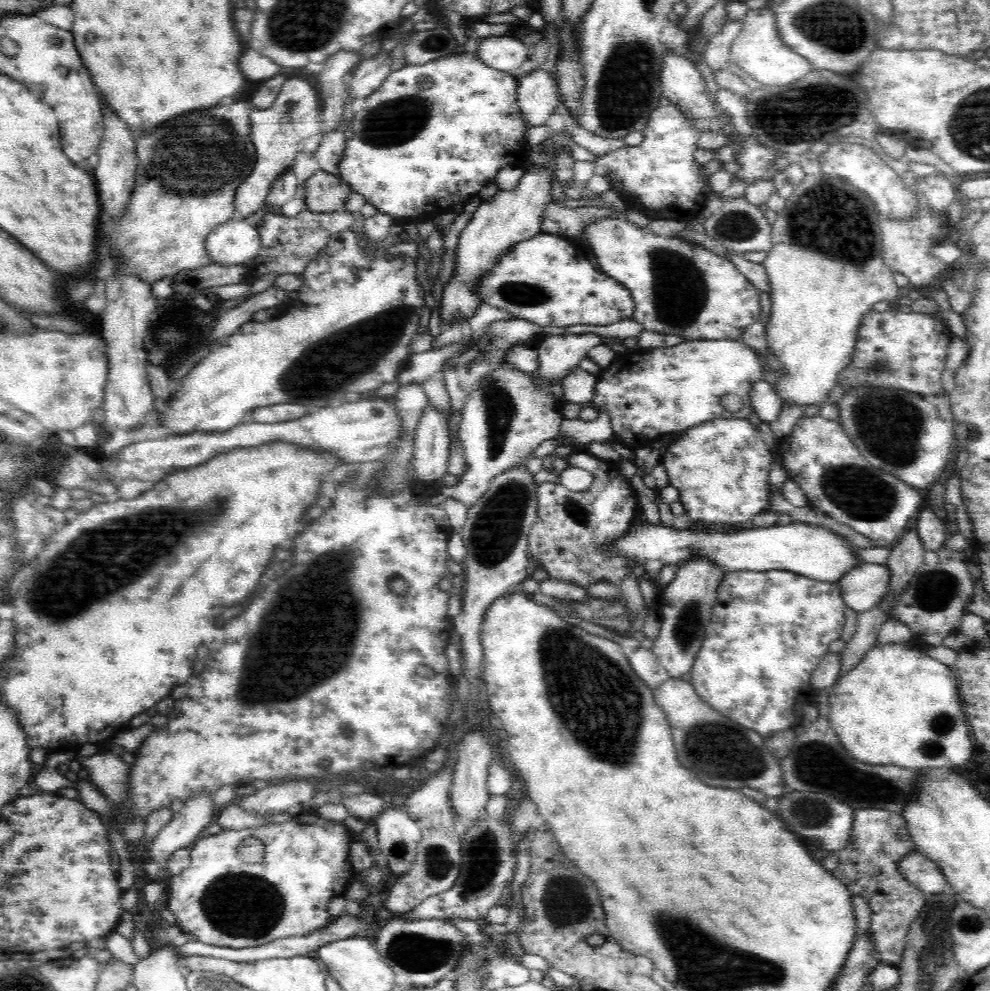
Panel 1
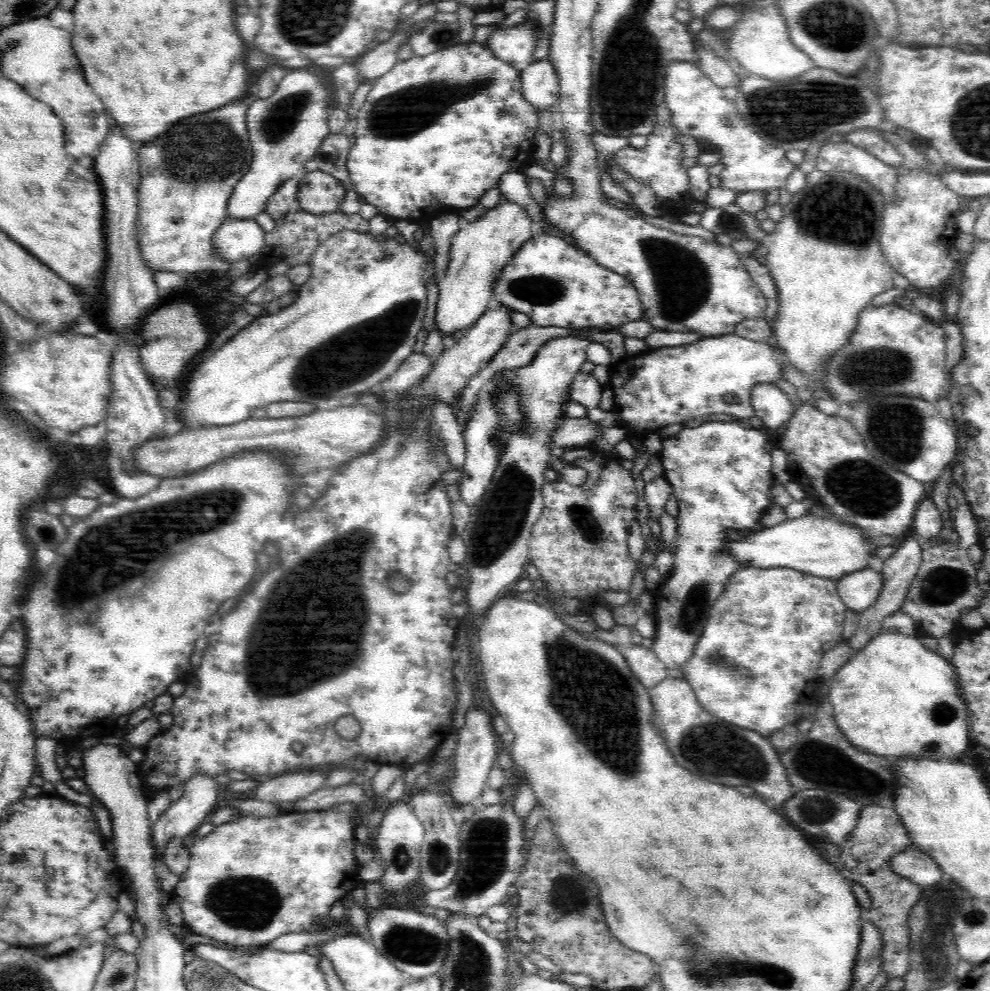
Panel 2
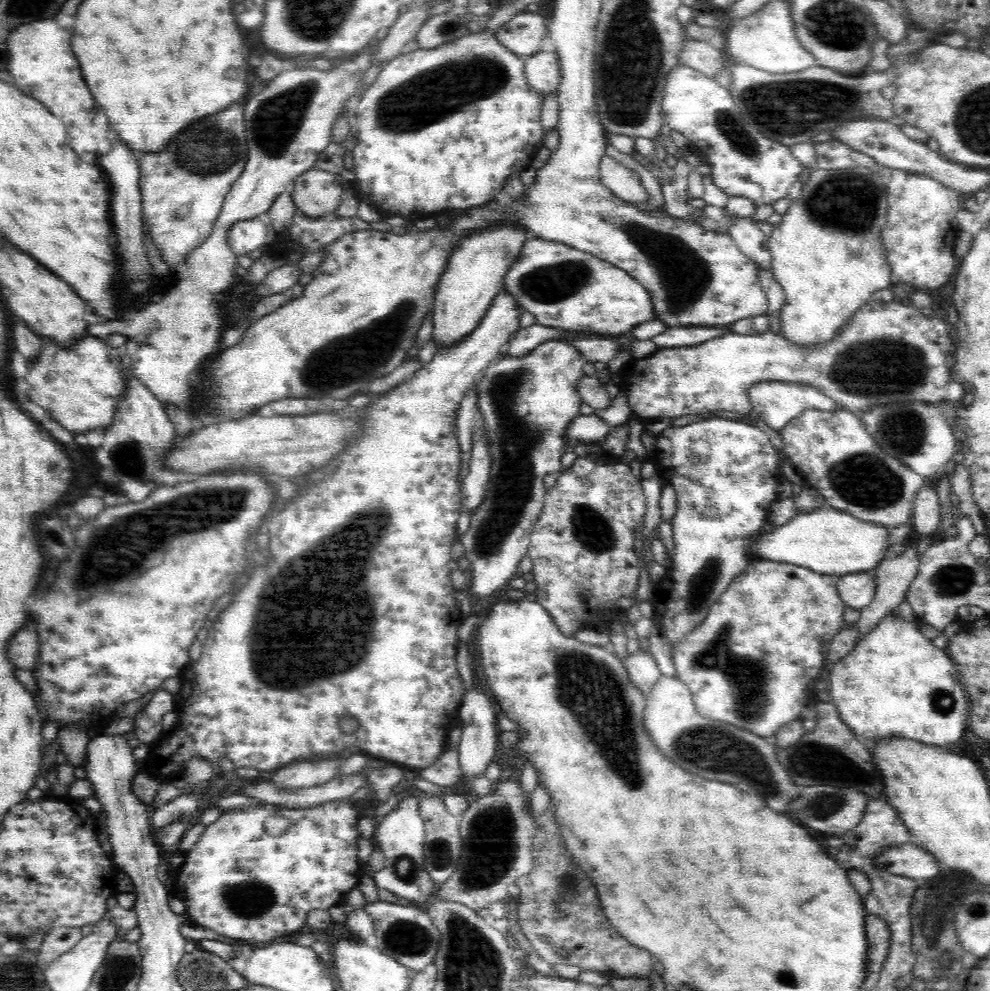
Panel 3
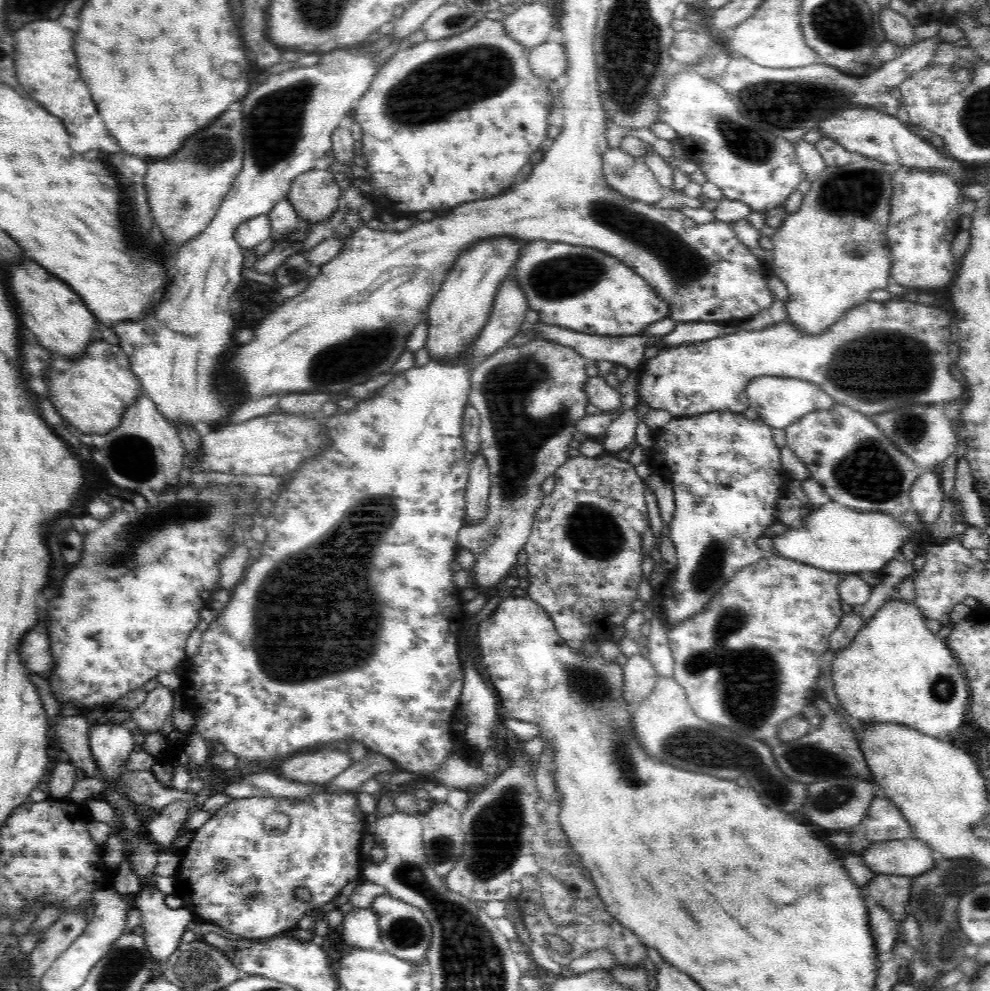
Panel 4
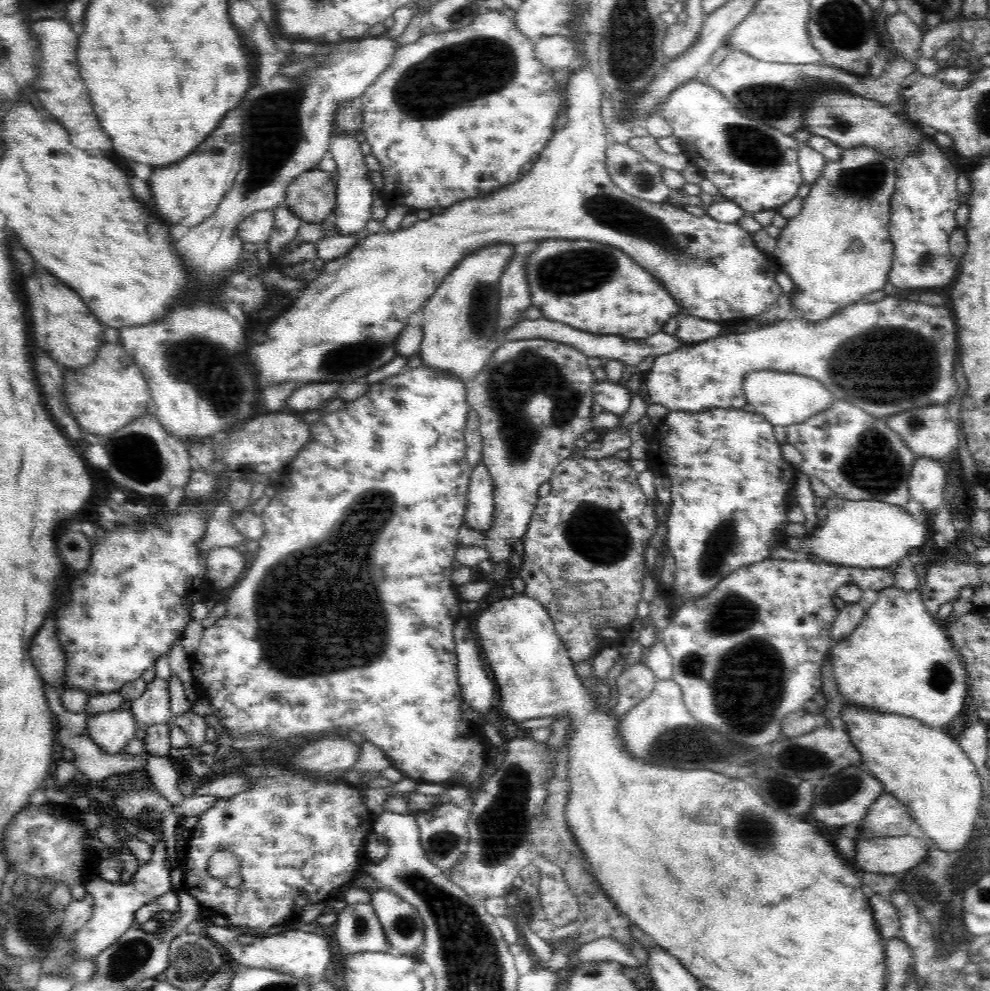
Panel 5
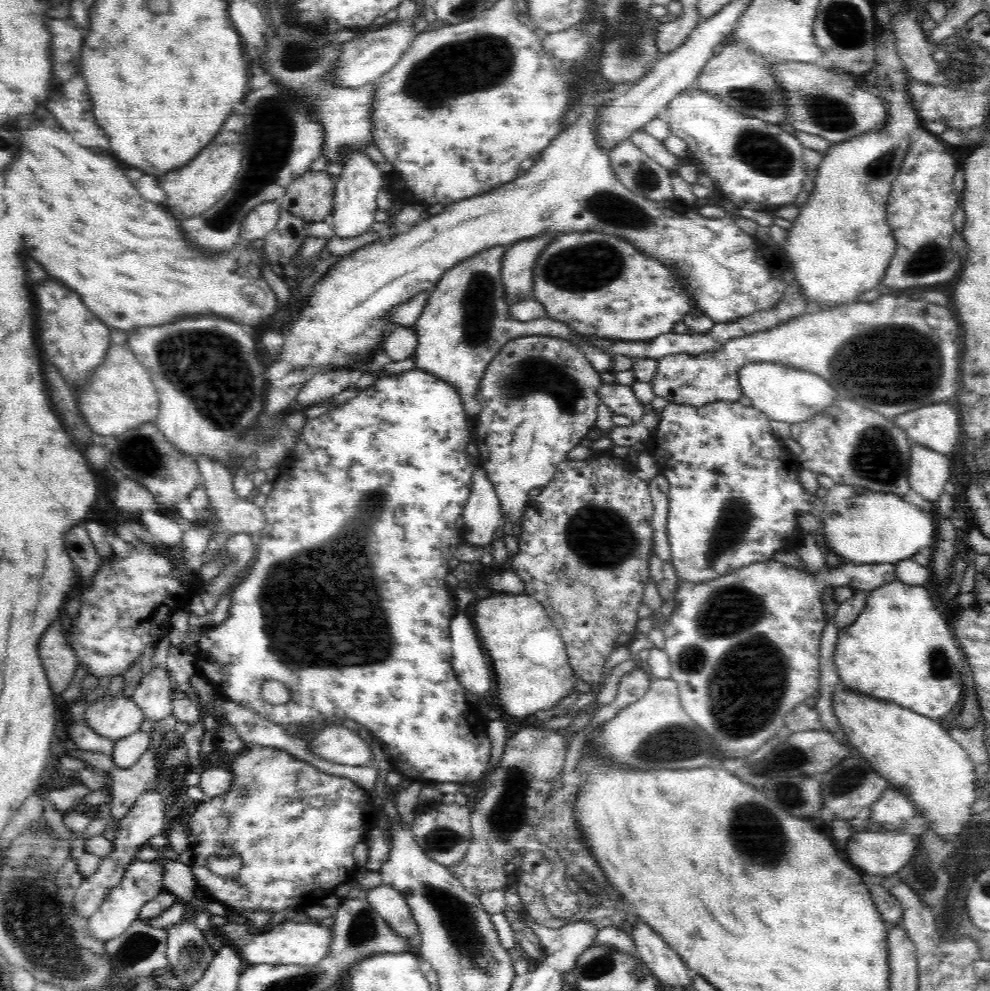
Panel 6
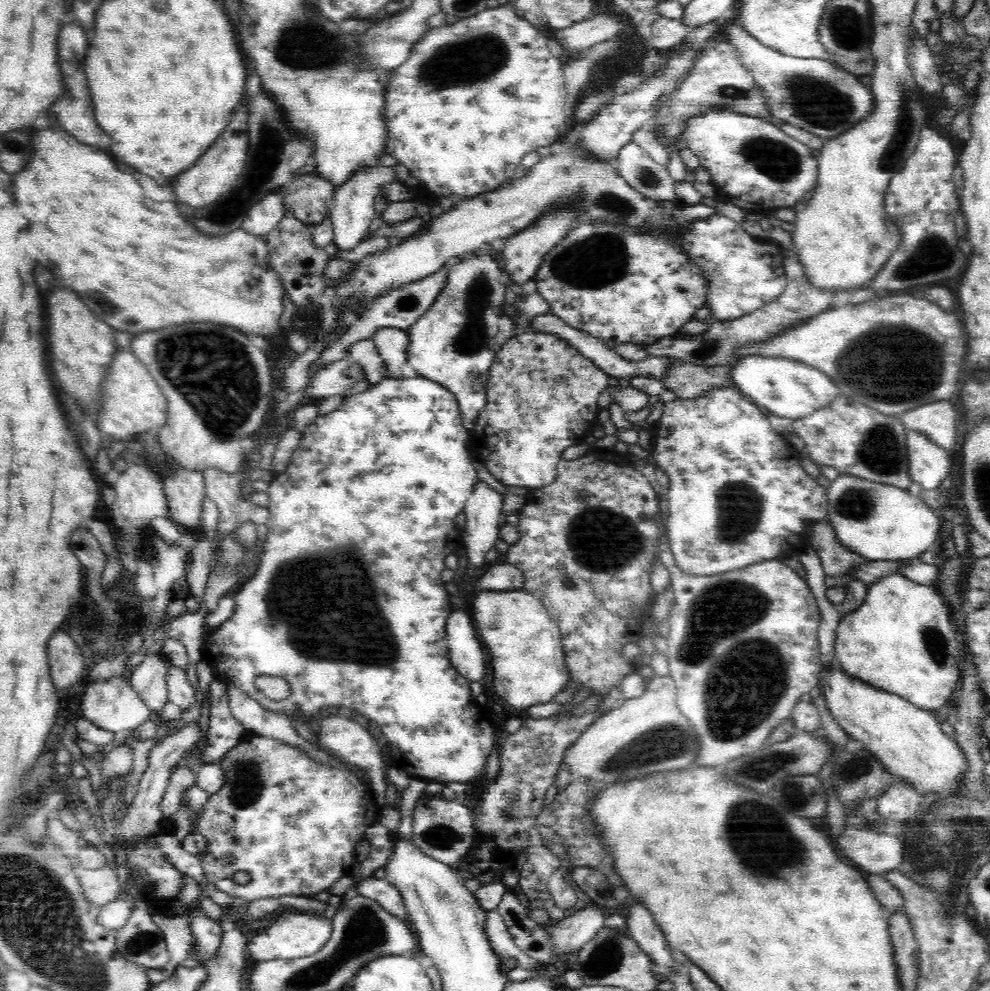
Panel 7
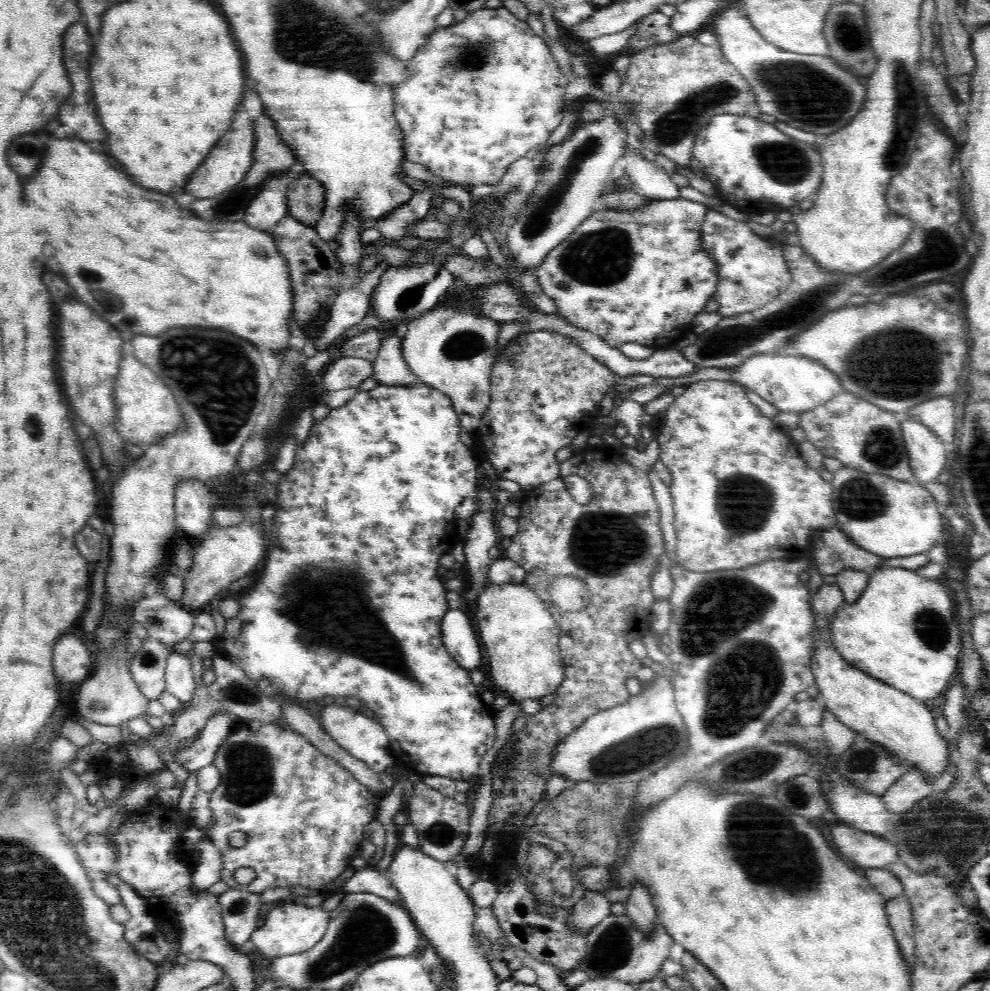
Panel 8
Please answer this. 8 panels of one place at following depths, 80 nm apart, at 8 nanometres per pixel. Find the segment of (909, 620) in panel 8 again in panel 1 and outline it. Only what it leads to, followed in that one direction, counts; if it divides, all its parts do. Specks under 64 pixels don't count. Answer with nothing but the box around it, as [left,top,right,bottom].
[827,641,972,771]

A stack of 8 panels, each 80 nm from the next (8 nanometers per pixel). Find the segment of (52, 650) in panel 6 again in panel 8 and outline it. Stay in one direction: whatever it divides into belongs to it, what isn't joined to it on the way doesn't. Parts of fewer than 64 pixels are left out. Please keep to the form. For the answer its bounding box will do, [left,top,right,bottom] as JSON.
[52,632,94,684]

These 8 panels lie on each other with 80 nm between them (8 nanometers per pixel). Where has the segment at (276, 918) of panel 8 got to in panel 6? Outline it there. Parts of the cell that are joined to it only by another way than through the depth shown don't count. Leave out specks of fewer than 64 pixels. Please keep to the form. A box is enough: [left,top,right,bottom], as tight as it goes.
[238,921,333,966]

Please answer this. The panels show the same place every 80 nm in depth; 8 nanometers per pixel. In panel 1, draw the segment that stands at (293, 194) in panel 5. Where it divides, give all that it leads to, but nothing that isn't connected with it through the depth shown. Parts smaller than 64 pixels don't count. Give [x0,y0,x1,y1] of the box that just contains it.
[305,169,352,213]

